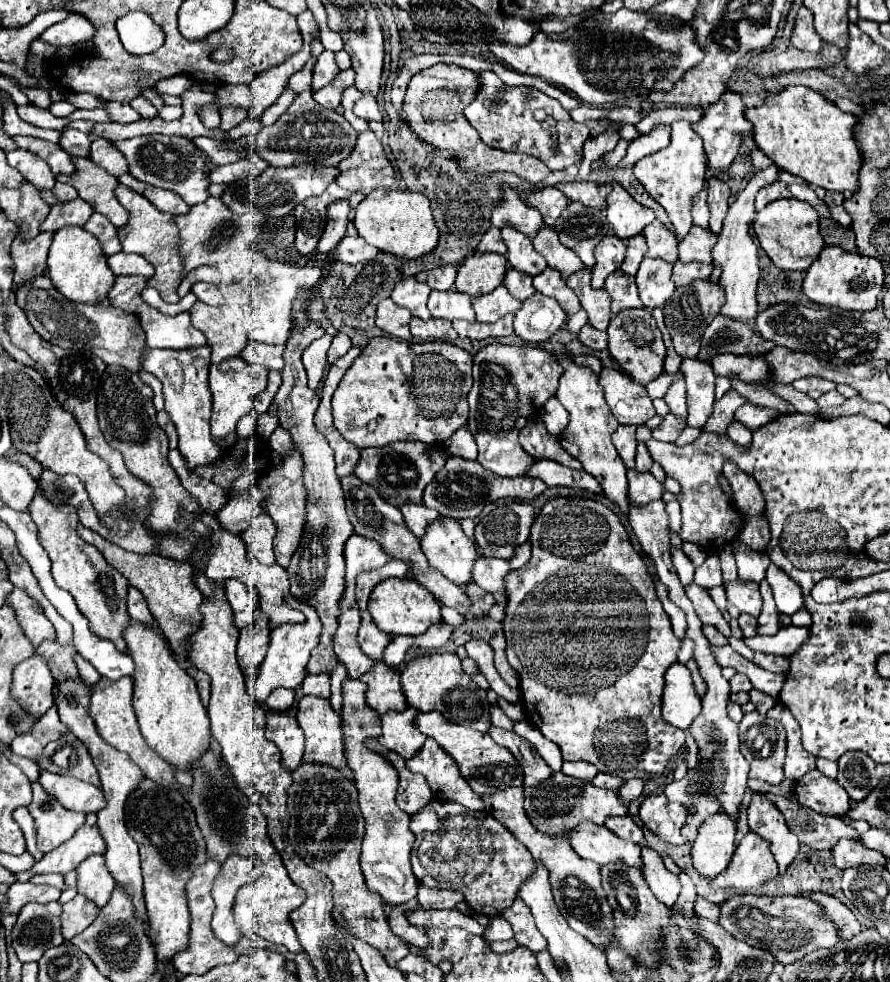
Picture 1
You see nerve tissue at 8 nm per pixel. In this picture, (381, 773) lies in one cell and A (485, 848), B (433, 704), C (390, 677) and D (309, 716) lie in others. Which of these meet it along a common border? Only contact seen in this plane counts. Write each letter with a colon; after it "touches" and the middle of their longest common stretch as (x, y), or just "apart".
A: touches (413, 846)
B: apart
C: touches (366, 699)
D: touches (344, 752)

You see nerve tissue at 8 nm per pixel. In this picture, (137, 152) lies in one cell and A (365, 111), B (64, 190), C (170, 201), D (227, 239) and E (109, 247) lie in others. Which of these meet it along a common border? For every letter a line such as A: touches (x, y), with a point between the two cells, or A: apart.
A: apart
B: apart
C: touches (161, 188)
D: touches (200, 202)
E: apart

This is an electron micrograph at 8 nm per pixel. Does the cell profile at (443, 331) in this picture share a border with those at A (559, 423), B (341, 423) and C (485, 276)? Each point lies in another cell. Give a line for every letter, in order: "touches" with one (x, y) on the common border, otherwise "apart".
A: apart
B: touches (432, 340)
C: apart

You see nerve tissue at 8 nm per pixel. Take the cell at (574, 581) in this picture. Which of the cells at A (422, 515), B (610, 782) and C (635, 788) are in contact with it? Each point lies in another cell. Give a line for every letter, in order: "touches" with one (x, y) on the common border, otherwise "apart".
A: apart
B: touches (612, 775)
C: touches (636, 778)

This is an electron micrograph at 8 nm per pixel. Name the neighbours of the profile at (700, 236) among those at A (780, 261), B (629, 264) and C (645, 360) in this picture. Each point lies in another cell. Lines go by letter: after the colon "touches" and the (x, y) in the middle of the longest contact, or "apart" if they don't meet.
A: apart
B: apart
C: apart

